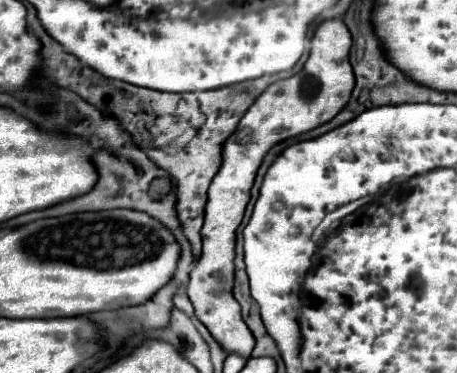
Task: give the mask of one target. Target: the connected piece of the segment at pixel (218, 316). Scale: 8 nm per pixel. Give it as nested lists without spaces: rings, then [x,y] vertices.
[[[340,17],[324,21],[312,37],[312,49],[304,69],[288,79],[272,83],[254,101],[254,105],[240,119],[238,129],[224,143],[222,167],[218,175],[212,179],[212,185],[208,189],[206,221],[202,227],[202,239],[204,239],[202,257],[196,261],[190,273],[186,295],[194,305],[196,317],[206,325],[206,329],[212,333],[212,337],[222,345],[226,353],[250,357],[256,343],[254,335],[250,333],[250,329],[242,319],[240,305],[232,295],[236,229],[250,201],[250,189],[254,185],[256,171],[264,155],[272,149],[272,145],[288,137],[308,133],[328,123],[348,103],[350,93],[354,89],[354,73],[348,61],[350,43],[352,43],[350,31]]]

